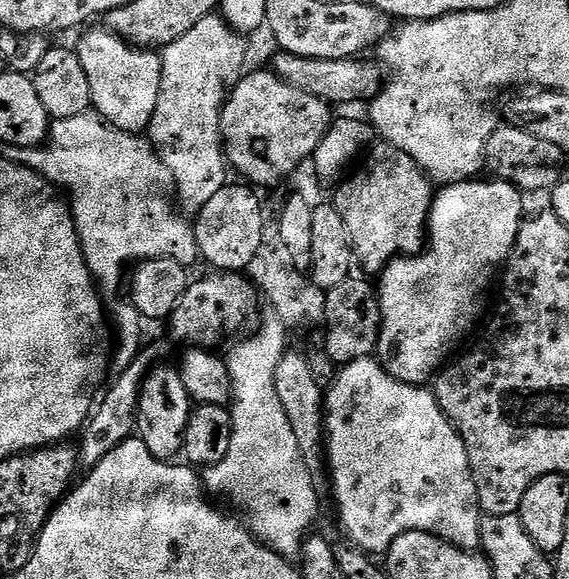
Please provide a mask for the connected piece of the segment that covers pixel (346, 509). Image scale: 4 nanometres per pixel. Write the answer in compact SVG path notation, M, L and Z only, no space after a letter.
M367 356L358 358L356 361L352 361L348 364L345 364L343 368L337 372L336 376L332 378L330 384L327 386L325 395L324 395L324 431L326 434L326 469L330 474L330 481L332 477L332 497L336 500L336 513L340 516L340 525L342 528L348 532L347 540L351 542L353 546L357 549L363 549L365 553L369 555L380 555L387 554L388 548L392 545L392 541L398 535L403 533L408 533L410 530L422 531L423 533L429 533L435 537L441 537L444 541L449 541L452 545L457 545L459 549L467 549L469 551L476 551L481 548L480 544L480 522L482 520L482 514L480 512L480 500L478 499L478 487L474 487L474 475L470 471L470 459L466 455L466 443L462 443L460 438L460 432L453 427L453 425L448 421L448 416L442 411L442 407L438 402L436 402L435 392L431 388L421 387L418 385L407 385L402 383L398 379L394 379L394 375L390 375L385 369L380 366L379 360L375 356Z

